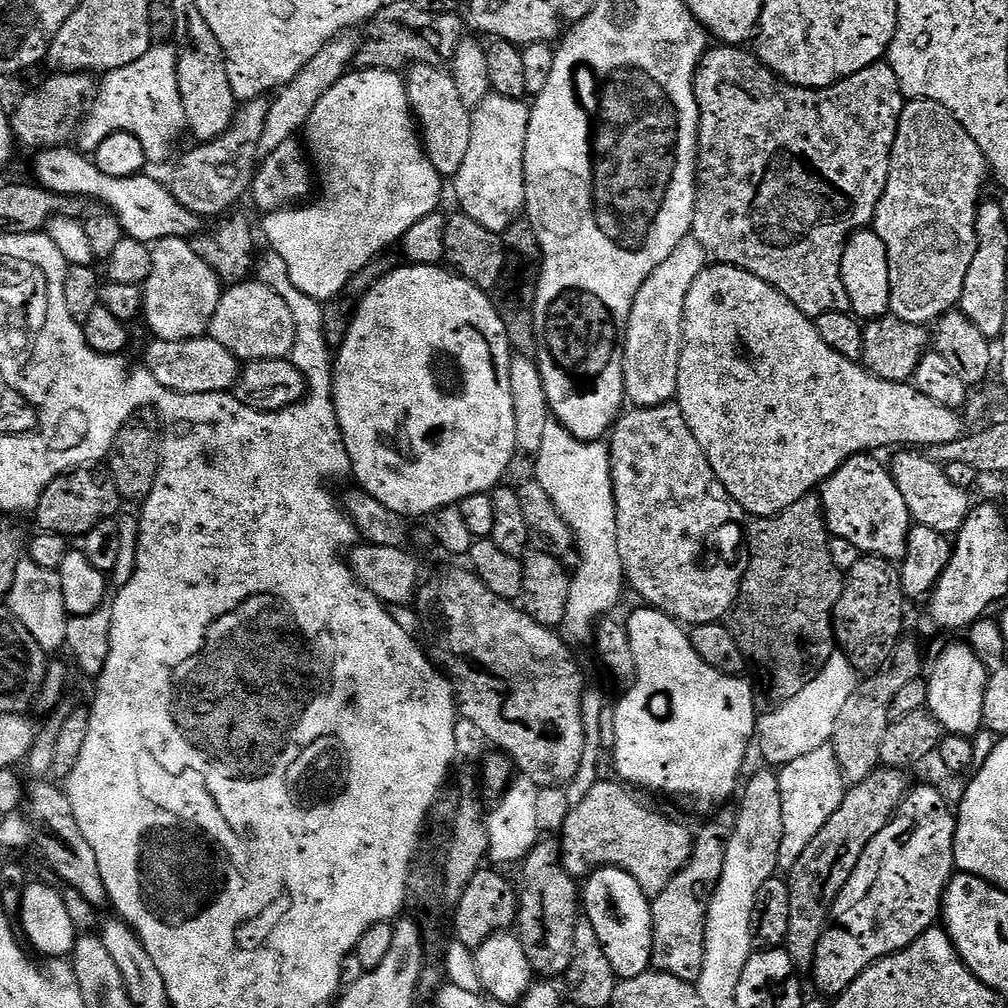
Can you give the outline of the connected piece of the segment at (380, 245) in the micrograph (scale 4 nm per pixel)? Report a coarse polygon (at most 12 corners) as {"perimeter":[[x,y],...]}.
{"perimeter":[[400,72],[308,119],[324,193],[263,217],[321,302],[440,208]]}

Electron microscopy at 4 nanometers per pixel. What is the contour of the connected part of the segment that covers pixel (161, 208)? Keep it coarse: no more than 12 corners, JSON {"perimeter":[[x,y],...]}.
{"perimeter":[[72,146],[37,151],[40,187],[89,196],[129,240],[196,238],[205,221],[149,174],[111,176]]}

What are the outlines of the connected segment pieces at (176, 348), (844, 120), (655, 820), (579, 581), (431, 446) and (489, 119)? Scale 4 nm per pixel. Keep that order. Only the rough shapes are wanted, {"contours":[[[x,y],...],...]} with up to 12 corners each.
{"contours":[[[207,335],[153,339],[143,363],[182,394],[235,389],[241,361]],[[887,62],[696,68],[691,235],[802,314],[849,311],[906,103]],[[597,779],[558,831],[577,878],[626,870],[655,898],[693,829]],[[549,418],[535,480],[576,539],[562,628],[587,643],[626,590],[608,444]],[[408,262],[332,374],[357,485],[405,518],[518,456],[485,289]],[[489,94],[454,177],[463,215],[502,234],[524,212],[530,108]]]}

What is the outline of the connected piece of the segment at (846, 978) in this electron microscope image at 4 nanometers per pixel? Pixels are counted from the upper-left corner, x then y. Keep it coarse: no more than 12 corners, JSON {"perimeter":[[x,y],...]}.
{"perimeter":[[913,787],[842,886],[821,997],[941,919],[956,812]]}

